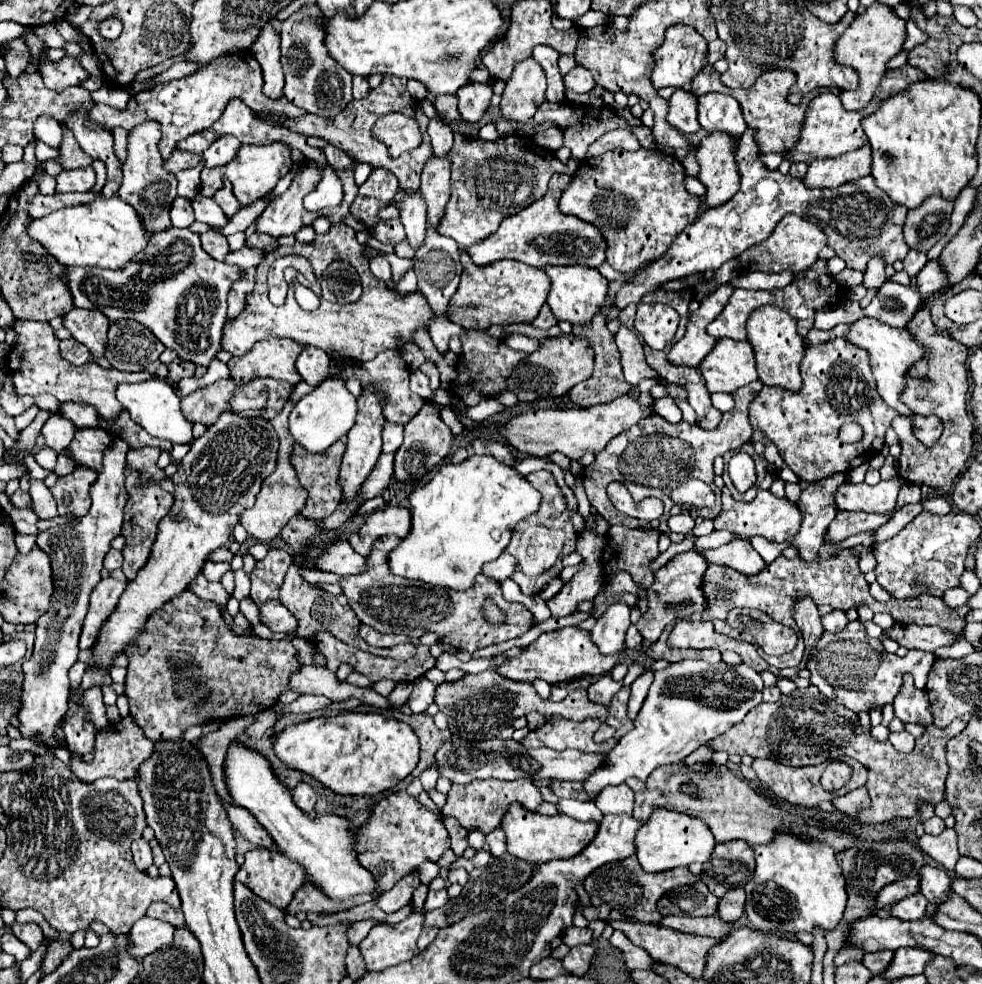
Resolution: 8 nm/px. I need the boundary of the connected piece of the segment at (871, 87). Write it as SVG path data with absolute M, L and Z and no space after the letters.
M874 2L872 6L866 8L864 14L856 16L854 24L850 24L850 28L838 38L836 50L834 50L836 60L840 64L852 66L860 74L860 86L856 92L840 92L840 100L846 110L858 110L870 104L882 76L888 70L886 64L902 50L904 40L906 40L906 20L896 16L896 12L890 6Z

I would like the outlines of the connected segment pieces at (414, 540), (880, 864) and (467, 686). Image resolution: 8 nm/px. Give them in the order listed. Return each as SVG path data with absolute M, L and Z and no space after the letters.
M472 456L460 464L444 464L426 486L412 492L412 532L390 552L390 570L432 586L466 590L482 566L504 552L514 526L538 512L540 502L542 494L526 476L494 456Z
M858 840L854 846L840 852L836 860L842 866L842 872L846 878L846 890L848 890L848 906L846 906L844 922L842 922L842 932L846 932L846 924L854 924L854 920L860 920L862 916L872 916L874 910L878 910L876 896L884 886L898 882L906 876L916 876L918 868L922 868L924 864L924 854L914 844L908 844L902 840L900 842Z
M486 670L480 674L466 674L456 682L438 684L434 702L438 704L440 712L446 714L448 730L470 742L496 738L504 728L512 726L516 718L526 716L528 712L542 712L546 718L570 718L570 720L586 720L586 718L606 720L606 716L610 714L608 706L600 706L588 700L584 688L570 692L562 702L550 702L540 698L530 682L506 680L504 676L498 676L498 672L494 670Z

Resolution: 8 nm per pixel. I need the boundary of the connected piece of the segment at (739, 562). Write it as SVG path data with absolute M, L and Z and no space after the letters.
M732 540L716 550L702 552L702 556L706 556L706 560L712 564L734 568L736 572L742 572L746 576L754 576L762 572L762 568L766 568L766 562L748 540Z

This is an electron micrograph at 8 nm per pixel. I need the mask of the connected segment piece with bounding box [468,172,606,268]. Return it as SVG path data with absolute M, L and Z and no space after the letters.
M556 172L548 184L548 192L544 194L542 200L530 204L528 208L524 208L522 212L508 216L506 220L502 220L498 232L494 232L494 236L482 240L480 244L474 244L468 248L468 254L472 256L472 260L480 266L484 264L492 264L496 260L504 260L504 258L512 258L512 260L520 260L524 264L530 266L554 266L554 264L580 264L580 266L590 266L590 268L598 268L600 264L606 262L606 240L604 236L598 232L598 228L594 228L592 224L586 224L584 220L578 220L578 216L570 216L570 214L562 214L558 210L558 200L562 196L562 190L570 184L572 176L564 174L564 172Z

